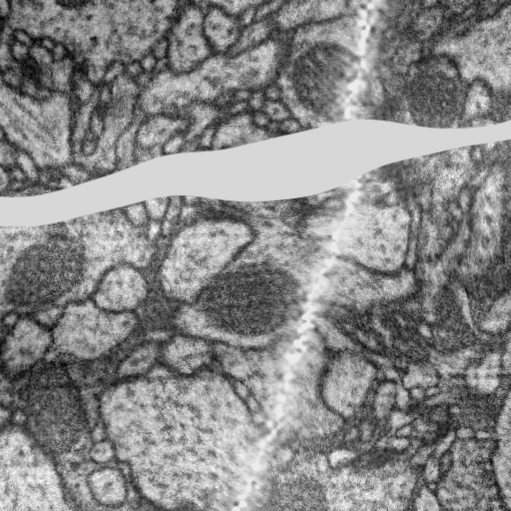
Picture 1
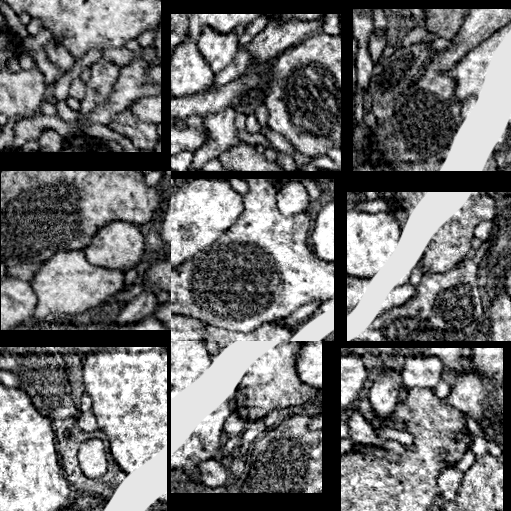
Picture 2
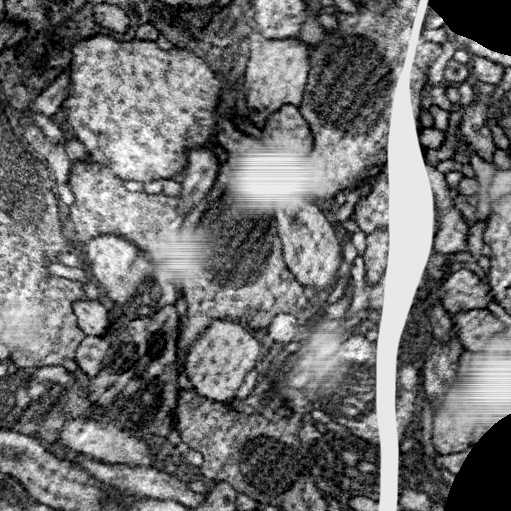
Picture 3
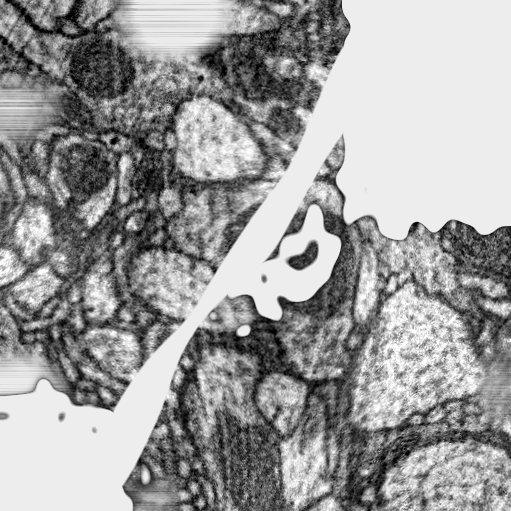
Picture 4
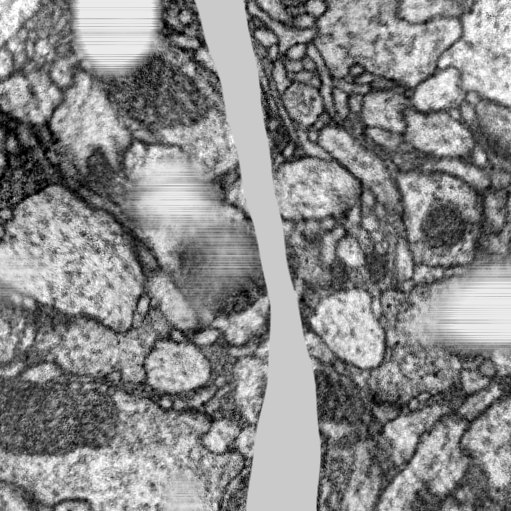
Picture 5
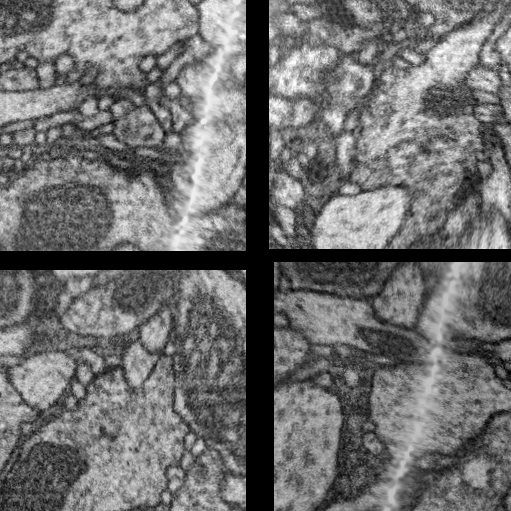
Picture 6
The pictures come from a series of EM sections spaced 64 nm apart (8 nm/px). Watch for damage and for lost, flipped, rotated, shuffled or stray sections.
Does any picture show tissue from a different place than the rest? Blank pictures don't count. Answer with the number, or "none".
none

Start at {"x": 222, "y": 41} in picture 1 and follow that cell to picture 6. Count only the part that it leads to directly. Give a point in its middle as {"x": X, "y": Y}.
{"x": 217, "y": 14}

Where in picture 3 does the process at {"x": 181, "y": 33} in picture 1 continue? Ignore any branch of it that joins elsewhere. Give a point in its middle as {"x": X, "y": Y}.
{"x": 462, "y": 292}

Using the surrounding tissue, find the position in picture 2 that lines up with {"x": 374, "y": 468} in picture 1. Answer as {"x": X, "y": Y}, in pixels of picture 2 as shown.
{"x": 373, "y": 468}

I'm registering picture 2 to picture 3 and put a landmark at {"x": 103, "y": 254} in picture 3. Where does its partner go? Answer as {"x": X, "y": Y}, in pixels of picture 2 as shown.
{"x": 309, "y": 371}

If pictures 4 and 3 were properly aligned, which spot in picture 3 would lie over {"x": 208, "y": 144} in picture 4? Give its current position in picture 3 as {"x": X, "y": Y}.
{"x": 223, "y": 355}

